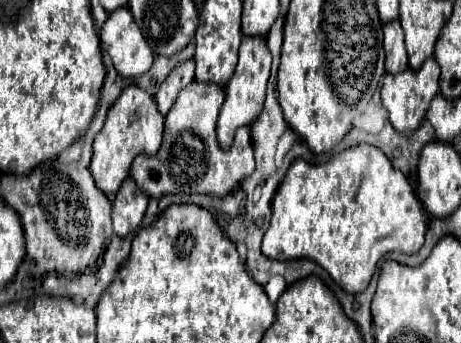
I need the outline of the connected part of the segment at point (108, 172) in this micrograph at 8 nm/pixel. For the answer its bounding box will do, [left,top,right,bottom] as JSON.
[91,86,163,196]

